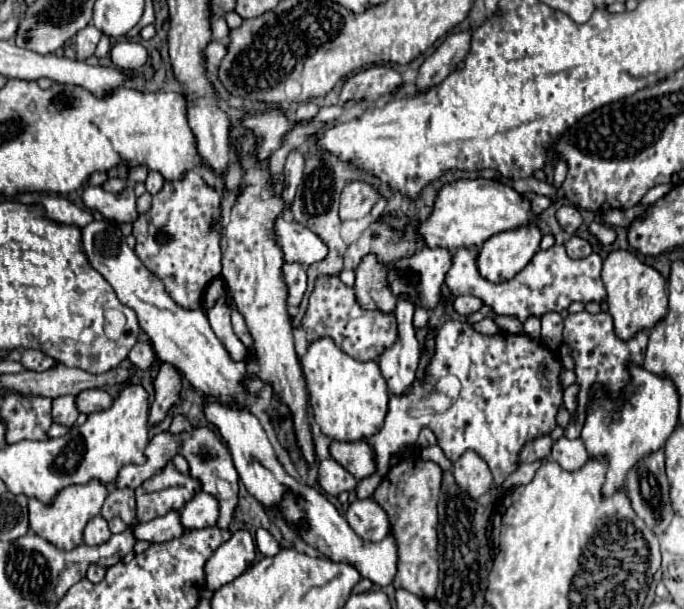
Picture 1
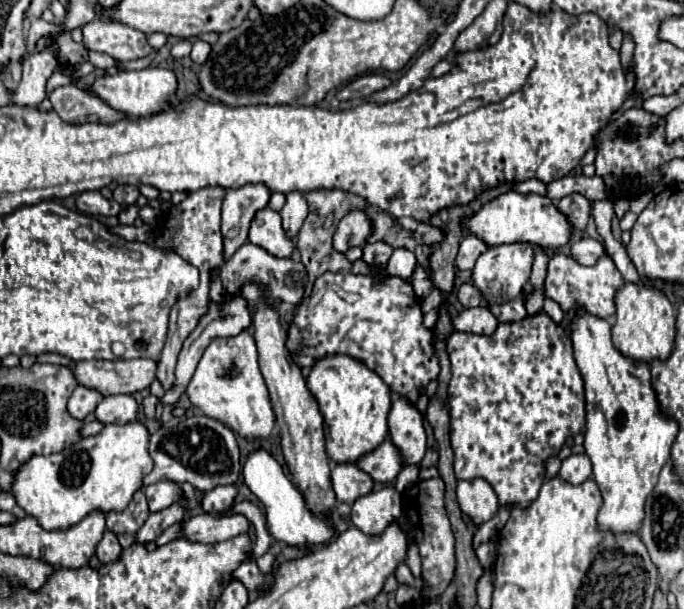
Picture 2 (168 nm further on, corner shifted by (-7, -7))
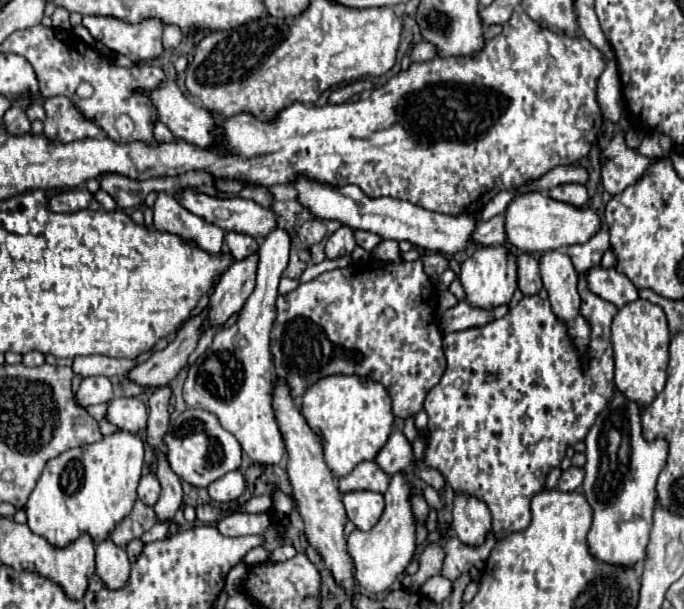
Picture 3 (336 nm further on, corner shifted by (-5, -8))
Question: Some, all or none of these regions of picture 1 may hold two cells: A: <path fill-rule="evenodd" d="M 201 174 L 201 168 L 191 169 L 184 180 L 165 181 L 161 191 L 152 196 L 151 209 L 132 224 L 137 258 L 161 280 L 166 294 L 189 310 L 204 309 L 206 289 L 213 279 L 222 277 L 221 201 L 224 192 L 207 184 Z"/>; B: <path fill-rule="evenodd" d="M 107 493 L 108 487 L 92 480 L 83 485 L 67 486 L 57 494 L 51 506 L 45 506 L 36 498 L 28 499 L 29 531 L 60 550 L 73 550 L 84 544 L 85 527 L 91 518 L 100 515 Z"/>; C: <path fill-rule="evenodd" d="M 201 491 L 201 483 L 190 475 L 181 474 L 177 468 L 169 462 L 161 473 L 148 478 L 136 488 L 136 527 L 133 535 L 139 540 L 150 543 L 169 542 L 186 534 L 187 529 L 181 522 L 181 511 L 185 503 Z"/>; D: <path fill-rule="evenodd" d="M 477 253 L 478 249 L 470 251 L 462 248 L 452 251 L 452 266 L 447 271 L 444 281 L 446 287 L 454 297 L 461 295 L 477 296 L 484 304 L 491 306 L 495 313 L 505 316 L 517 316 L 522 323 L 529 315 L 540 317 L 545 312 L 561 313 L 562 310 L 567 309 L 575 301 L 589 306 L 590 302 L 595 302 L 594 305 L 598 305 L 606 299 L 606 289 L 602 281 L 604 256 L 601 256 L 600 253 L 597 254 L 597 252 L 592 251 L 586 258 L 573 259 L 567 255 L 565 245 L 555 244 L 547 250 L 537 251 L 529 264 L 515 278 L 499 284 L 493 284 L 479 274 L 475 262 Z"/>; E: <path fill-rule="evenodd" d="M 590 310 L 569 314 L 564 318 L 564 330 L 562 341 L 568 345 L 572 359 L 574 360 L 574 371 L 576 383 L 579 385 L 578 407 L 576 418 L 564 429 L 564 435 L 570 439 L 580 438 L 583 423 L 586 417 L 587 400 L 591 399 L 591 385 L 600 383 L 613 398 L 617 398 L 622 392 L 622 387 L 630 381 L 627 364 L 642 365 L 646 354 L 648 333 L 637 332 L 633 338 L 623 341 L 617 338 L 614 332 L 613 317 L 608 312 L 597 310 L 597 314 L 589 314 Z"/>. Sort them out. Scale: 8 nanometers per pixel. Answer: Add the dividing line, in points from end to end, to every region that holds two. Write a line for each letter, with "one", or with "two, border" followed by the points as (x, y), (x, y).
A: one
B: one
C: two, border (179, 510), (170, 509), (166, 513), (153, 517), (148, 521), (136, 522)
D: one
E: one

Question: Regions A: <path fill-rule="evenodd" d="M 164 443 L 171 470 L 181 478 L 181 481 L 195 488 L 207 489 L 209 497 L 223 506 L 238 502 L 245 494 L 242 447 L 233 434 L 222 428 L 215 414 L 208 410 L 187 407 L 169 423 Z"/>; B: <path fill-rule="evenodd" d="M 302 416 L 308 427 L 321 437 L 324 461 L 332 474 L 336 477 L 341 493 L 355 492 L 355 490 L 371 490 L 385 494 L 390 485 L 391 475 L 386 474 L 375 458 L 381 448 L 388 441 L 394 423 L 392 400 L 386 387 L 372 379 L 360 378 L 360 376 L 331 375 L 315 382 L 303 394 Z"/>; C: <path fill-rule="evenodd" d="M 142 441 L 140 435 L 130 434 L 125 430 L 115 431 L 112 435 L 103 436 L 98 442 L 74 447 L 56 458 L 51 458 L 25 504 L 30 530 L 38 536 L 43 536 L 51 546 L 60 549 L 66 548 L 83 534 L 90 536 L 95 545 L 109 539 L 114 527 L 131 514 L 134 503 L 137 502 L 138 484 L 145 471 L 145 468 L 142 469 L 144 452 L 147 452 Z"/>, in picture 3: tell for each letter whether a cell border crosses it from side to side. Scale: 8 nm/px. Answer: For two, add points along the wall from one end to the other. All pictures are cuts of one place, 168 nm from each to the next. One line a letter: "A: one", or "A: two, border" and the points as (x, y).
A: two, border (241, 469), (234, 469), (224, 473), (207, 488)
B: two, border (374, 461), (360, 461), (348, 473), (337, 480)
C: one

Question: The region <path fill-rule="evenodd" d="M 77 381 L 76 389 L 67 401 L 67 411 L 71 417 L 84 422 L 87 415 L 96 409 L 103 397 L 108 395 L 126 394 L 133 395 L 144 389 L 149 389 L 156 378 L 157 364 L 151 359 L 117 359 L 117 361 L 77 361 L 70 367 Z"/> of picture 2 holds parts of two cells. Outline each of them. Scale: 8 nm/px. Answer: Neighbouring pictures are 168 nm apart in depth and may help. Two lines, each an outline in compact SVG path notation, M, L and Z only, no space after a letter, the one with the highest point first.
M145 358L77 361L69 369L77 385L94 389L103 397L133 395L149 389L157 374L156 362Z
M77 385L67 401L67 411L71 417L84 422L87 415L95 411L96 405L100 403L102 398L103 395L100 395L98 391Z

